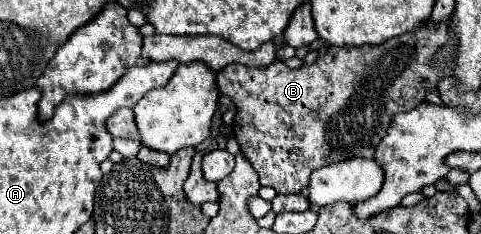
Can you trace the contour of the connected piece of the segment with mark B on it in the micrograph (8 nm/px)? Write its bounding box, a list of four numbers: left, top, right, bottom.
[217,20,457,194]

